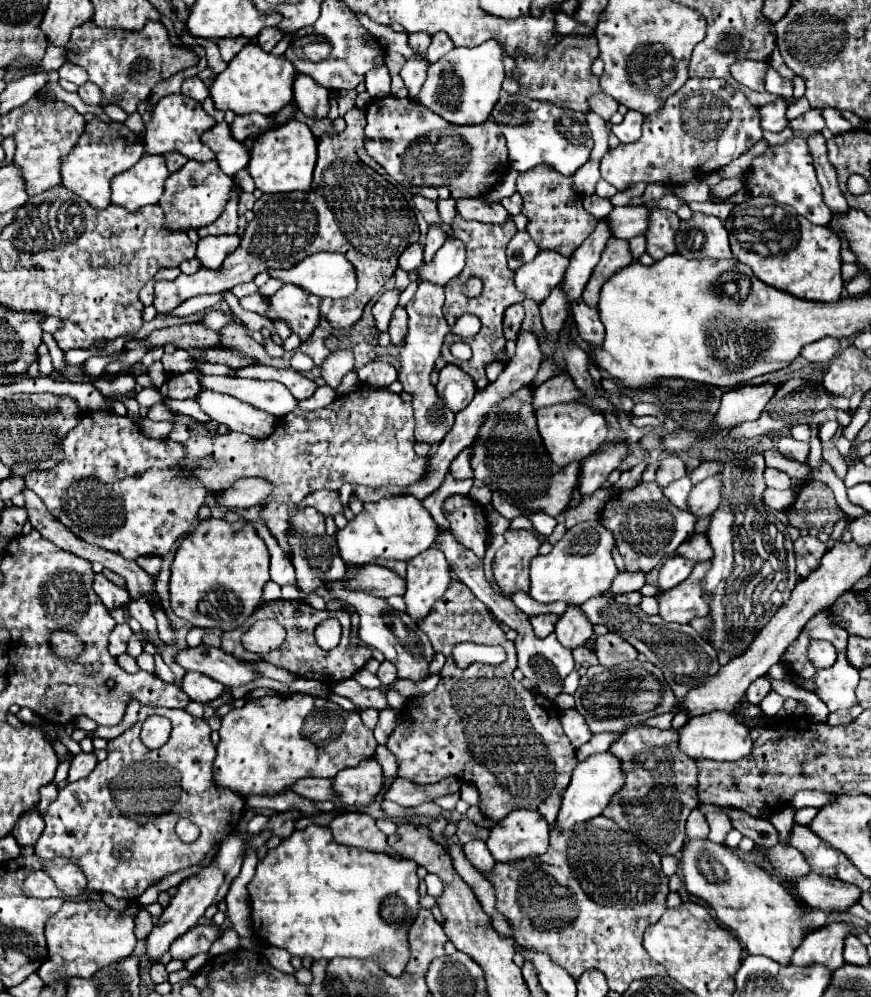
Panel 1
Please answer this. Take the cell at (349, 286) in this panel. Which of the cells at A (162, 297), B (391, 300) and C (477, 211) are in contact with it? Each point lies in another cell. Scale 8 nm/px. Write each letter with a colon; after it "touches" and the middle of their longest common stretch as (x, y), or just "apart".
A: touches (328, 252)
B: apart
C: apart

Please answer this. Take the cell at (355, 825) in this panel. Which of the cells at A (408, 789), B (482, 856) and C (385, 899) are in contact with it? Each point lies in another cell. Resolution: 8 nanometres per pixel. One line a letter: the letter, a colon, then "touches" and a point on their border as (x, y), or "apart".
A: apart
B: apart
C: touches (353, 846)

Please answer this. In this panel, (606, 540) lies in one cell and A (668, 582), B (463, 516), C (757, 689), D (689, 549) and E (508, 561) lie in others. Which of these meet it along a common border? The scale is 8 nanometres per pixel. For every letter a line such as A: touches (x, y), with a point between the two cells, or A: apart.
A: apart
B: apart
C: apart
D: apart
E: touches (529, 573)

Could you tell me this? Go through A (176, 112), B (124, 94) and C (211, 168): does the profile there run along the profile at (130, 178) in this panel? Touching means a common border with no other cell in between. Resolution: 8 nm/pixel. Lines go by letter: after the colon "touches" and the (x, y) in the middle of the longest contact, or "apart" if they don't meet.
A: touches (154, 154)
B: apart
C: touches (163, 188)

